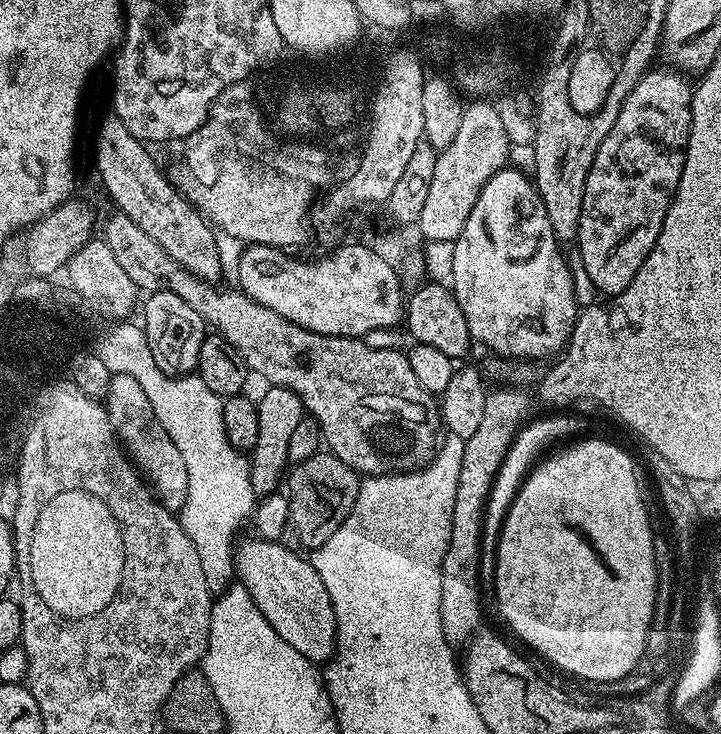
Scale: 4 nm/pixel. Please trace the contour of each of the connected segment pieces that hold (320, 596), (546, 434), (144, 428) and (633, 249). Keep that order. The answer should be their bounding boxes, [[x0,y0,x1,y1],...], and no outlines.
[[234,538,336,666],[480,412,589,585],[104,373,189,513],[574,67,693,298]]

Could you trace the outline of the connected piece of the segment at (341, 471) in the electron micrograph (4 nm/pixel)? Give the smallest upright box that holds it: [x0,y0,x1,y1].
[286,450,361,550]

